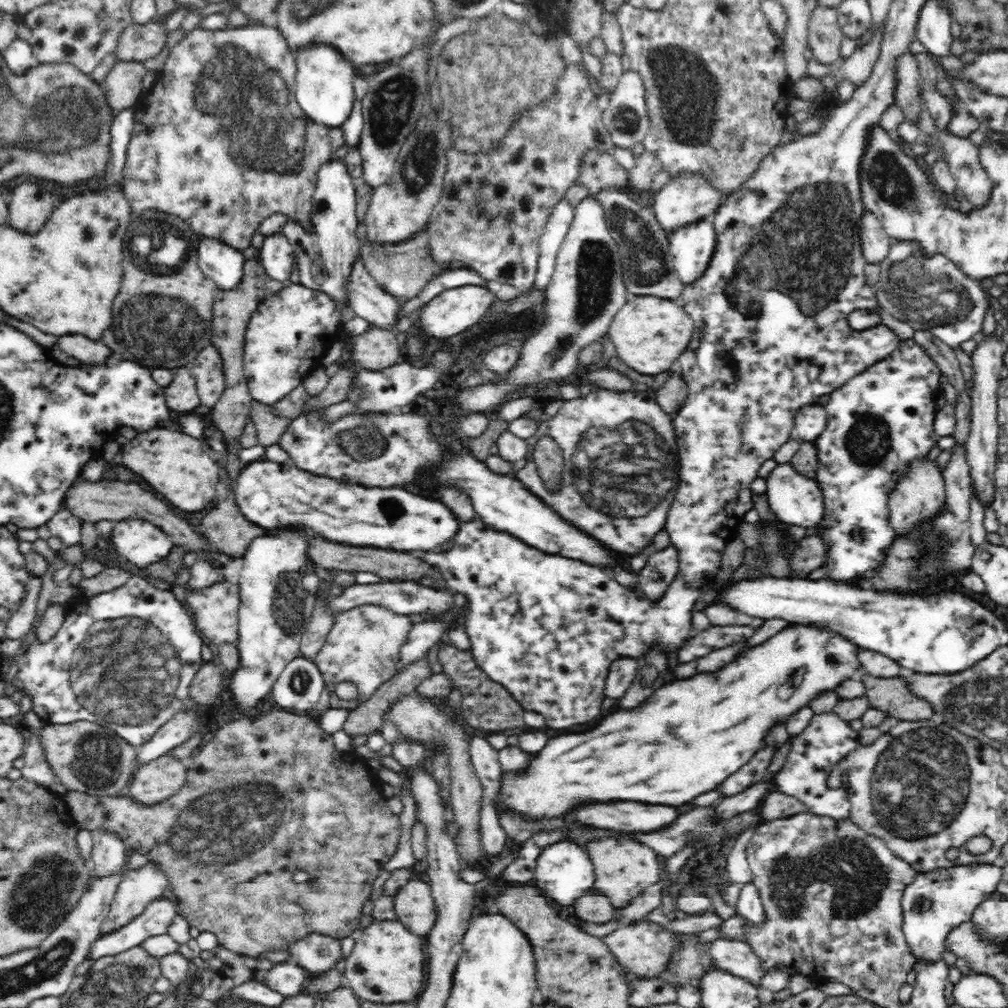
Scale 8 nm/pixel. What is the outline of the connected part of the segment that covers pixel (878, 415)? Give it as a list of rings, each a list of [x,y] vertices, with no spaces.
[[[913,338],[901,340],[899,348],[895,350],[890,356],[876,362],[869,366],[864,372],[852,377],[844,386],[836,388],[834,392],[829,394],[828,403],[823,407],[827,413],[827,423],[825,429],[820,433],[820,436],[816,438],[812,443],[816,445],[816,458],[818,459],[819,469],[817,470],[817,482],[820,488],[822,488],[821,494],[824,494],[826,498],[826,518],[820,522],[822,526],[826,526],[828,530],[822,534],[824,542],[828,543],[828,560],[825,562],[825,566],[822,567],[820,576],[823,576],[834,581],[847,581],[849,578],[856,578],[858,575],[863,575],[866,571],[876,569],[876,566],[880,566],[881,563],[888,558],[888,553],[892,544],[894,544],[896,532],[890,526],[889,511],[887,502],[891,490],[895,487],[896,480],[900,478],[900,474],[904,474],[904,468],[910,466],[912,462],[922,458],[926,453],[934,448],[937,444],[939,436],[934,430],[934,419],[938,411],[935,397],[940,392],[941,388],[941,370],[939,366],[932,360],[932,357],[924,350],[923,346],[920,346]]]

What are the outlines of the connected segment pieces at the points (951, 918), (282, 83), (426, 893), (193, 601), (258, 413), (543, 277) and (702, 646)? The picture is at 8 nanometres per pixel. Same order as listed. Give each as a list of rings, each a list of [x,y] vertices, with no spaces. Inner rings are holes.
[[[1000,863],[969,864],[934,869],[918,876],[906,885],[901,905],[903,908],[903,933],[918,961],[942,961],[946,949],[945,938],[962,922],[971,920],[974,910],[997,890],[1005,868]]]
[[[252,23],[247,27],[228,26],[224,30],[208,30],[198,26],[188,32],[181,42],[170,48],[170,54],[164,62],[164,68],[159,72],[156,84],[140,97],[133,110],[134,128],[132,128],[130,142],[126,148],[123,168],[124,195],[128,198],[131,216],[138,217],[145,209],[156,209],[168,214],[176,214],[182,220],[186,220],[194,232],[198,232],[206,238],[218,239],[228,246],[236,247],[239,251],[243,251],[251,245],[252,236],[259,231],[262,221],[276,212],[286,214],[290,220],[298,222],[303,230],[311,232],[310,210],[312,210],[314,201],[312,197],[317,184],[317,172],[324,163],[330,161],[330,154],[334,152],[334,148],[345,144],[342,129],[339,127],[326,128],[326,126],[312,124],[306,119],[306,113],[298,104],[294,91],[296,72],[295,54],[289,50],[288,42],[280,30],[276,30],[276,28]]]
[[[413,878],[400,886],[395,894],[397,920],[410,932],[428,935],[437,919],[436,903],[427,879]]]
[[[222,580],[200,590],[186,594],[195,627],[217,646],[237,644],[239,639],[240,588]]]
[[[258,401],[251,404],[249,420],[256,427],[258,444],[262,446],[269,447],[279,442],[279,438],[294,419],[276,414],[273,405],[265,405]]]
[[[565,198],[552,209],[552,214],[550,214],[538,242],[538,266],[536,266],[532,289],[544,291],[549,285],[555,271],[558,250],[572,224],[572,218],[574,218],[574,207]]]
[[[711,625],[703,632],[692,634],[692,640],[688,640],[688,642],[692,642],[692,646],[688,646],[688,650],[684,650],[684,654],[680,654],[680,662],[690,662],[694,658],[702,658],[718,648],[726,648],[726,646],[732,646],[736,642],[742,642],[753,634],[754,630],[746,625]]]

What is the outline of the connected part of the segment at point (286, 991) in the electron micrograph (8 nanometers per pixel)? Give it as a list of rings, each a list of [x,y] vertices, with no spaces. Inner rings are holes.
[[[295,962],[275,964],[267,973],[264,983],[271,991],[286,997],[299,995],[310,975]]]

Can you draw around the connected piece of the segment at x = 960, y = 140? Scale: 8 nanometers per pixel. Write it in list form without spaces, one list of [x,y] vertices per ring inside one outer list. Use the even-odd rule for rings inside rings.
[[[938,132],[936,137],[941,142],[942,158],[956,180],[957,189],[975,207],[984,206],[990,200],[993,181],[980,162],[979,147],[969,138],[959,137],[950,132]]]

